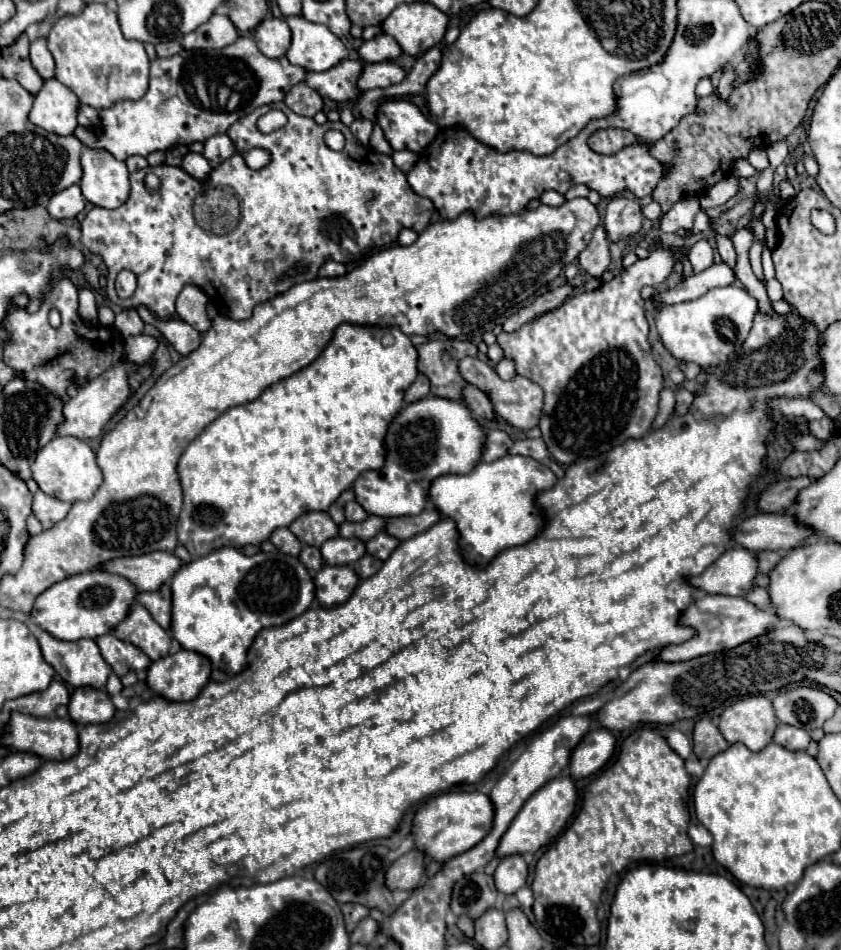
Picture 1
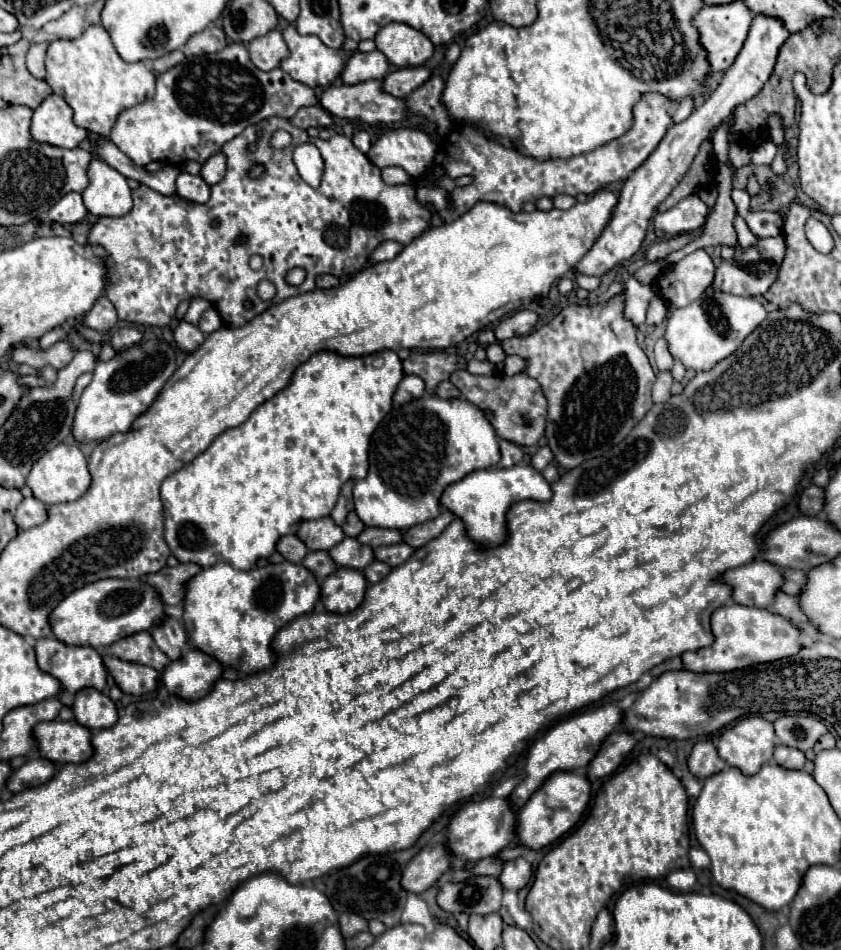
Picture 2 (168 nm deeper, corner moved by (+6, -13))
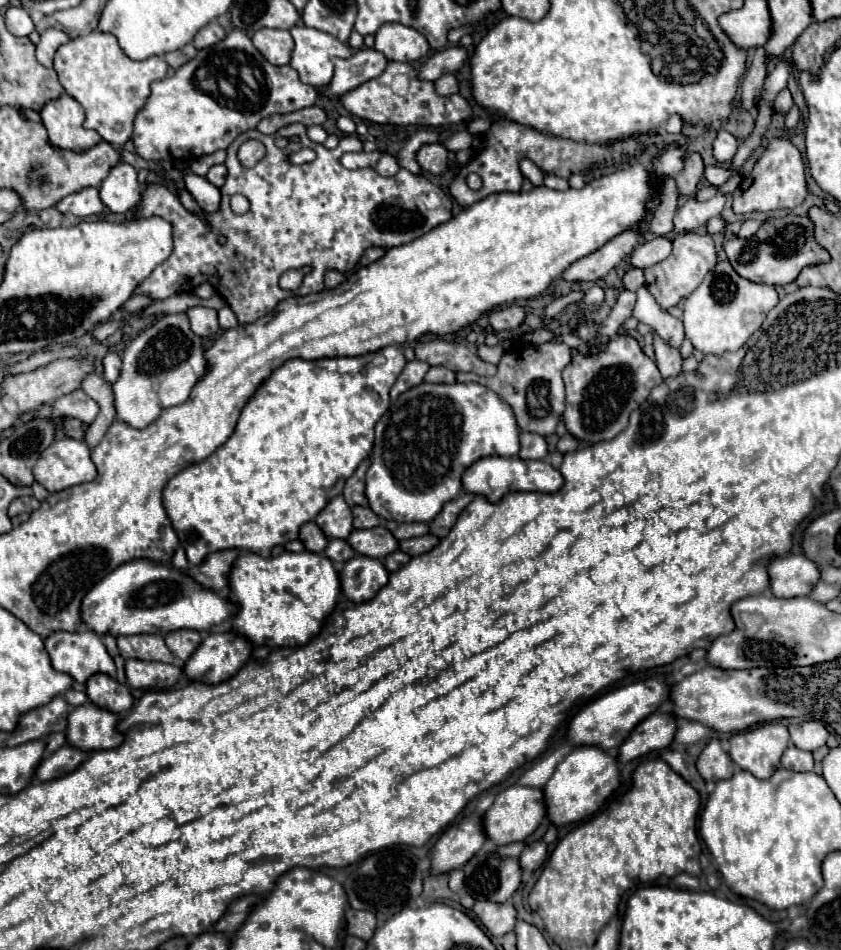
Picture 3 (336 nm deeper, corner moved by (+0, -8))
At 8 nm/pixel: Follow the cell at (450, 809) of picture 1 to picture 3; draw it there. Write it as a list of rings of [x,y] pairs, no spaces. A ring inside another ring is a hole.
[[[511,786],[499,792],[493,806],[483,814],[483,830],[491,842],[495,842],[497,846],[505,846],[511,842],[523,842],[527,836],[533,834],[533,830],[539,826],[543,818],[545,818],[545,802],[541,788]]]

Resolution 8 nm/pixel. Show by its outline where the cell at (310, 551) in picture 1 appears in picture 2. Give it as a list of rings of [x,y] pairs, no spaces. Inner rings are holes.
[[[311,551],[311,553],[303,559],[303,565],[305,565],[309,571],[313,571],[319,581],[325,579],[327,575],[331,575],[331,573],[337,569],[337,565],[333,563],[333,559],[329,557],[327,551]]]

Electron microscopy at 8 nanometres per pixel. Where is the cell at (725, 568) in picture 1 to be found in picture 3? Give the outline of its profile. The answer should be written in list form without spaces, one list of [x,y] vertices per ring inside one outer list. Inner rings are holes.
[[[789,554],[769,562],[769,588],[777,598],[807,596],[819,578],[815,562],[803,554]]]

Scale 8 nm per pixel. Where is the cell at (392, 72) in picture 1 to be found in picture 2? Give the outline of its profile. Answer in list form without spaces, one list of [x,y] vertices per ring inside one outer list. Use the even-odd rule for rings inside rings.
[[[421,65],[421,67],[409,67],[409,69],[397,69],[389,73],[383,79],[383,89],[395,97],[409,95],[417,87],[421,87],[427,79],[431,77],[431,69]]]

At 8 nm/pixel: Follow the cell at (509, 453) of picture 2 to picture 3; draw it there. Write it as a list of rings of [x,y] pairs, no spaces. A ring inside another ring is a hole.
[[[521,432],[519,434],[519,442],[521,442],[521,450],[519,450],[519,458],[523,460],[531,460],[531,458],[543,458],[547,454],[547,444],[545,438],[533,432]]]

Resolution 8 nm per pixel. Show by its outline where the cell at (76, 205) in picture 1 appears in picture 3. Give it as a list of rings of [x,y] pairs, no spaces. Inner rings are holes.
[[[83,188],[79,192],[73,192],[73,194],[65,196],[57,204],[57,210],[61,214],[73,214],[77,218],[85,218],[85,216],[99,214],[103,210],[103,202],[99,198],[97,188]]]

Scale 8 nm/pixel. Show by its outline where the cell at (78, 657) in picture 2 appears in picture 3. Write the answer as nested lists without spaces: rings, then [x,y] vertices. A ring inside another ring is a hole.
[[[91,630],[53,632],[45,638],[45,650],[53,668],[69,674],[79,684],[99,672],[115,678],[113,658],[107,654],[101,636]]]

